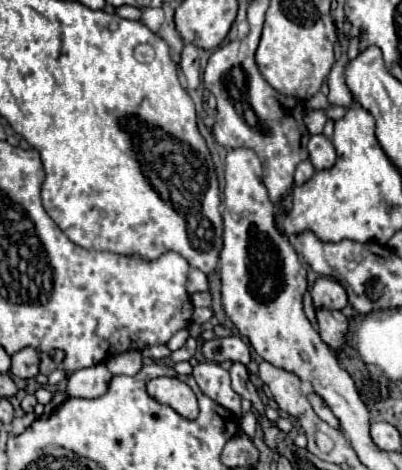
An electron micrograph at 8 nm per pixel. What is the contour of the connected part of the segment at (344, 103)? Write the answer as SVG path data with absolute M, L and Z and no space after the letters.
M341 55L339 59L337 59L337 63L333 65L333 69L331 69L331 73L329 73L329 101L333 103L333 105L341 105L341 107L345 107L345 109L349 109L349 107L353 107L353 105L357 105L357 101L355 101L355 97L353 97L353 93L351 93L351 89L347 87L347 83L345 83L345 75L343 75L343 71L345 71L345 55Z

